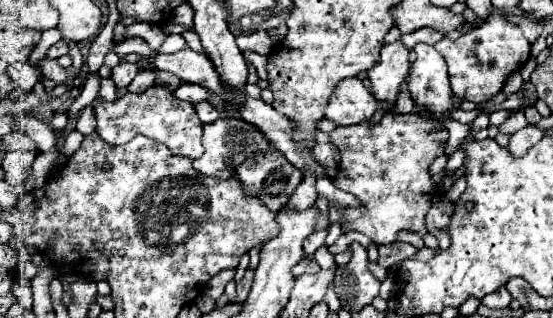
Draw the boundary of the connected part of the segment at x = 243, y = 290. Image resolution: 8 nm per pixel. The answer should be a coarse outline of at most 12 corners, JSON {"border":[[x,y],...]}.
{"border":[[247,268],[243,280],[237,284],[237,298],[243,302],[251,290],[253,270]]}

